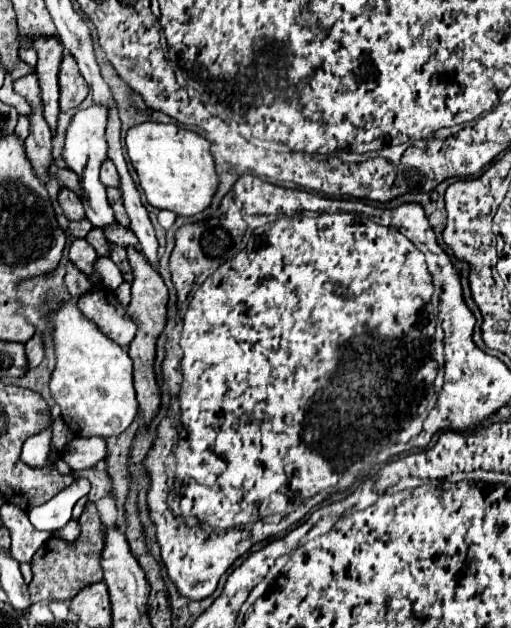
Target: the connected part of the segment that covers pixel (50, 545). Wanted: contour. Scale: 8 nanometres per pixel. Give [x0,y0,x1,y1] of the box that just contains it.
[28,501,104,603]

